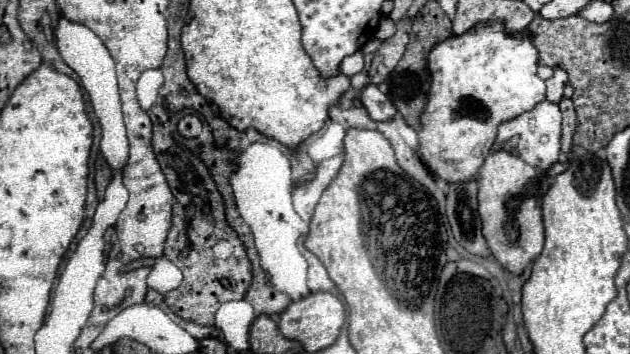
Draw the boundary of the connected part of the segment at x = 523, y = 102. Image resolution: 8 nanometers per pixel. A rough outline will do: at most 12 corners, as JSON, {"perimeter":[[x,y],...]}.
{"perimeter":[[499,22],[429,54],[419,156],[473,180],[499,124],[545,100]]}

